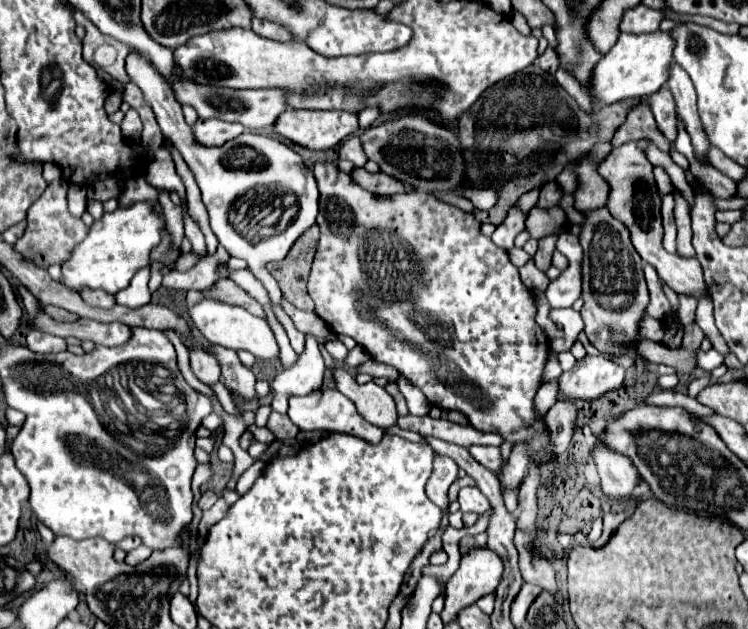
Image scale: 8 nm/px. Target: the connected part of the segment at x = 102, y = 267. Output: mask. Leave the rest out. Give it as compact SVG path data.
M137 202L131 208L117 208L111 214L103 214L95 220L81 244L73 248L69 260L61 264L61 280L67 288L79 292L81 288L99 288L109 294L123 290L133 274L151 264L149 252L161 240L163 218L153 212L151 202Z

